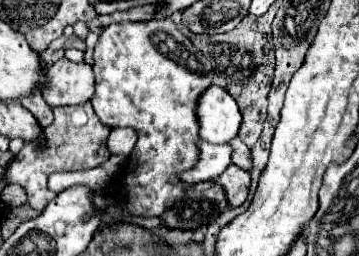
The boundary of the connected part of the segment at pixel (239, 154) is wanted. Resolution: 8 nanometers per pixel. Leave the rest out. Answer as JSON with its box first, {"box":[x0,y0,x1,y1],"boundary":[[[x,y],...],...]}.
{"box":[228,137,252,171],"boundary":[[[236,137],[234,141],[230,141],[228,145],[230,145],[230,147],[232,147],[232,151],[234,151],[234,155],[232,155],[232,163],[234,163],[234,165],[238,165],[238,167],[240,167],[240,169],[244,169],[244,171],[250,171],[250,167],[252,167],[250,149],[240,141],[240,137]]]}

